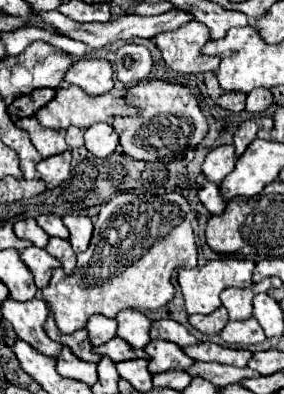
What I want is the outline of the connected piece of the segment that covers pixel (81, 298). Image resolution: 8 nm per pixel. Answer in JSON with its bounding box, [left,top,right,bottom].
[42,193,198,333]

